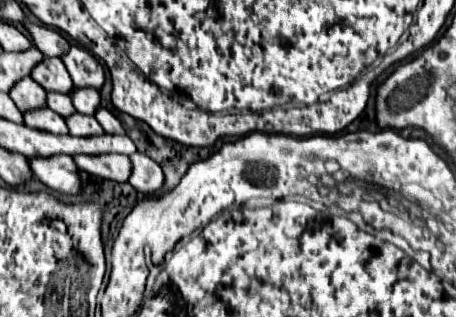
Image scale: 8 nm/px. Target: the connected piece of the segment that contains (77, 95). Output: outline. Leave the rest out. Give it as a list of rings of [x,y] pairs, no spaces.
[[[73,87],[71,101],[73,101],[73,107],[79,113],[93,115],[95,109],[99,107],[99,93],[95,89],[77,89],[77,87]]]

